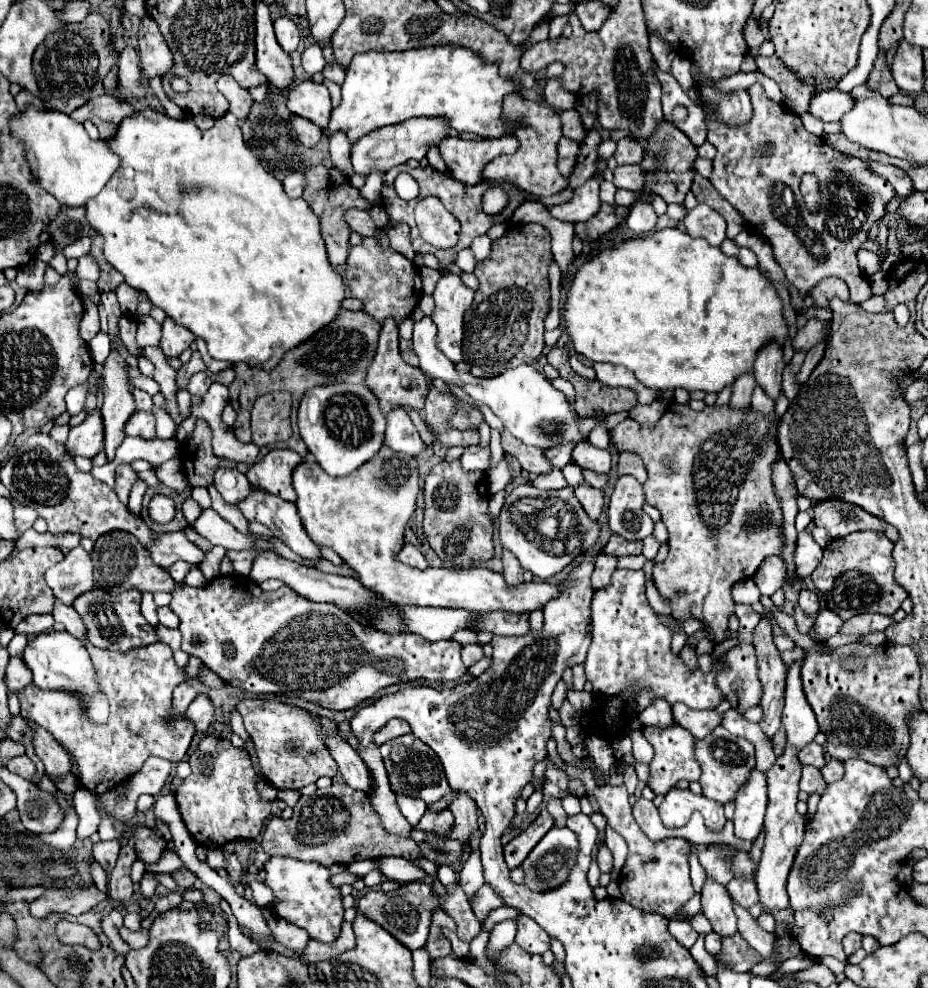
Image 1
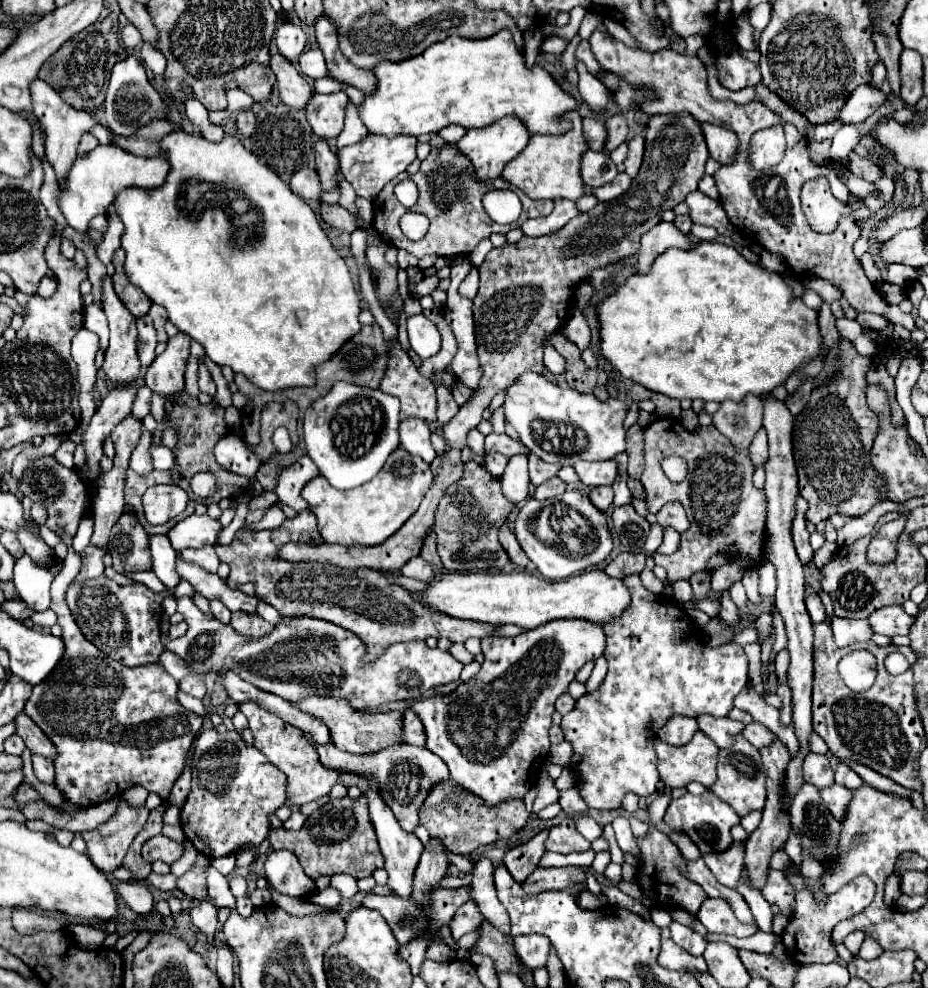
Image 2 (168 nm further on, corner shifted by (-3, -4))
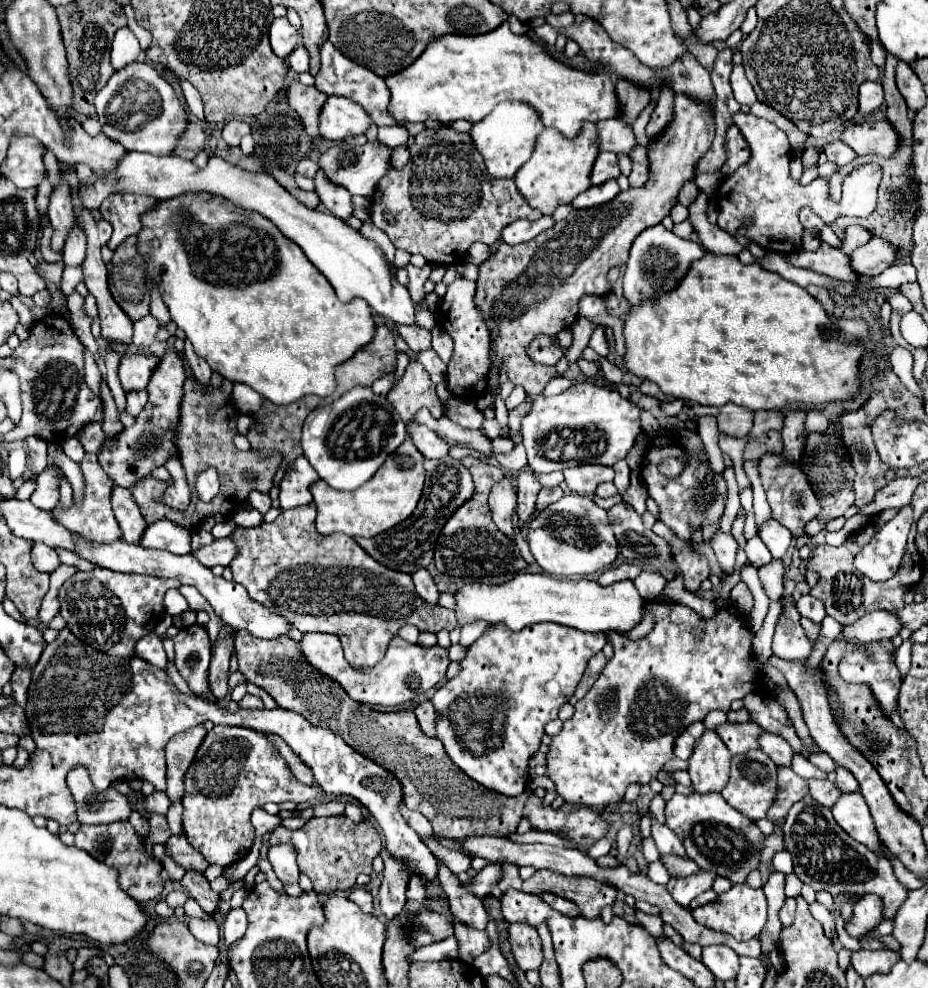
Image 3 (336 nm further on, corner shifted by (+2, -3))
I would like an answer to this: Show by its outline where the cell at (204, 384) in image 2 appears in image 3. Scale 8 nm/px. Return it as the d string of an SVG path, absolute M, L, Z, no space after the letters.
M186 341L186 359L188 359L188 365L190 365L190 369L192 369L192 375L194 375L200 383L208 385L208 383L210 383L210 377L212 377L212 369L208 367L208 363L206 363L204 359L200 359L200 357L194 353L190 341Z

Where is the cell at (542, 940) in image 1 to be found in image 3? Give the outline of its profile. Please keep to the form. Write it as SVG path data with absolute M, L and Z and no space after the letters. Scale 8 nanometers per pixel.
M524 923L510 925L510 945L514 959L522 971L538 969L542 963L542 947L538 931Z

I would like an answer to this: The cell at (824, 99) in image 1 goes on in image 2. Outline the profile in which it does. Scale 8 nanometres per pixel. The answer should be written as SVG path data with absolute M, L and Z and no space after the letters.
M859 86L853 94L851 100L843 106L843 112L839 114L839 122L843 124L861 124L865 122L883 102L887 100L887 94L881 88L873 86Z

